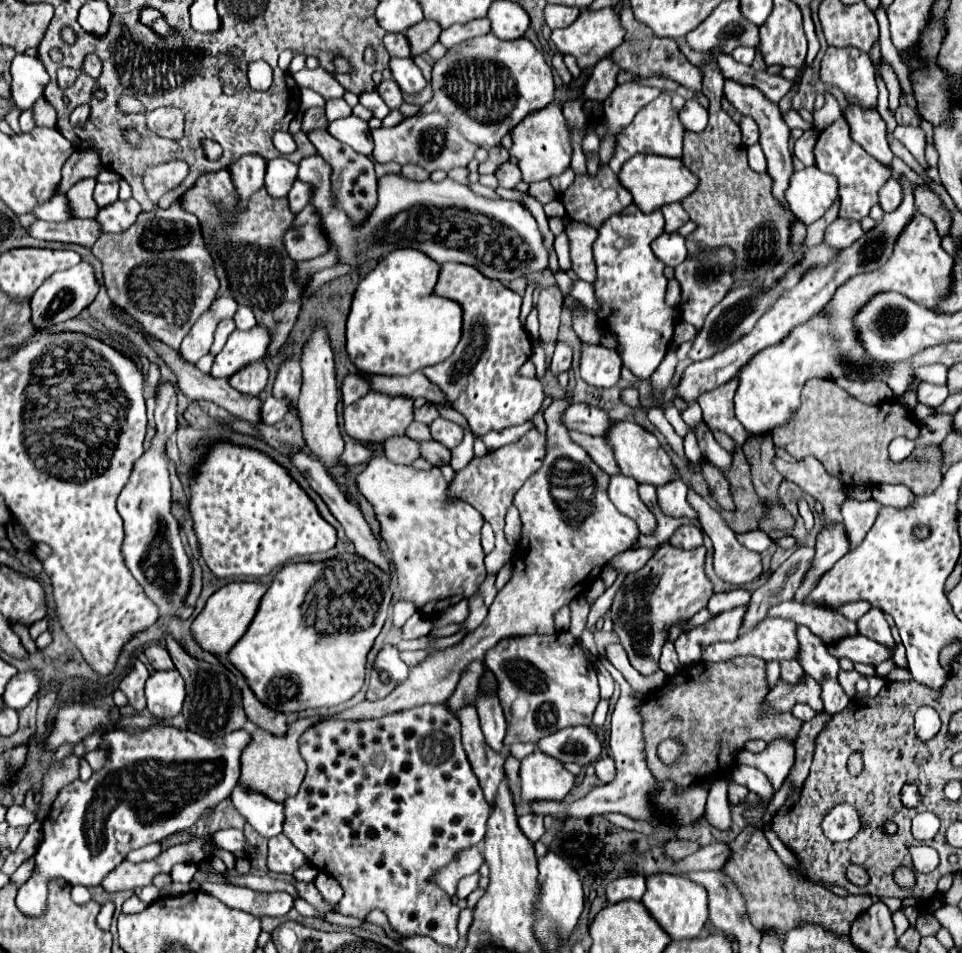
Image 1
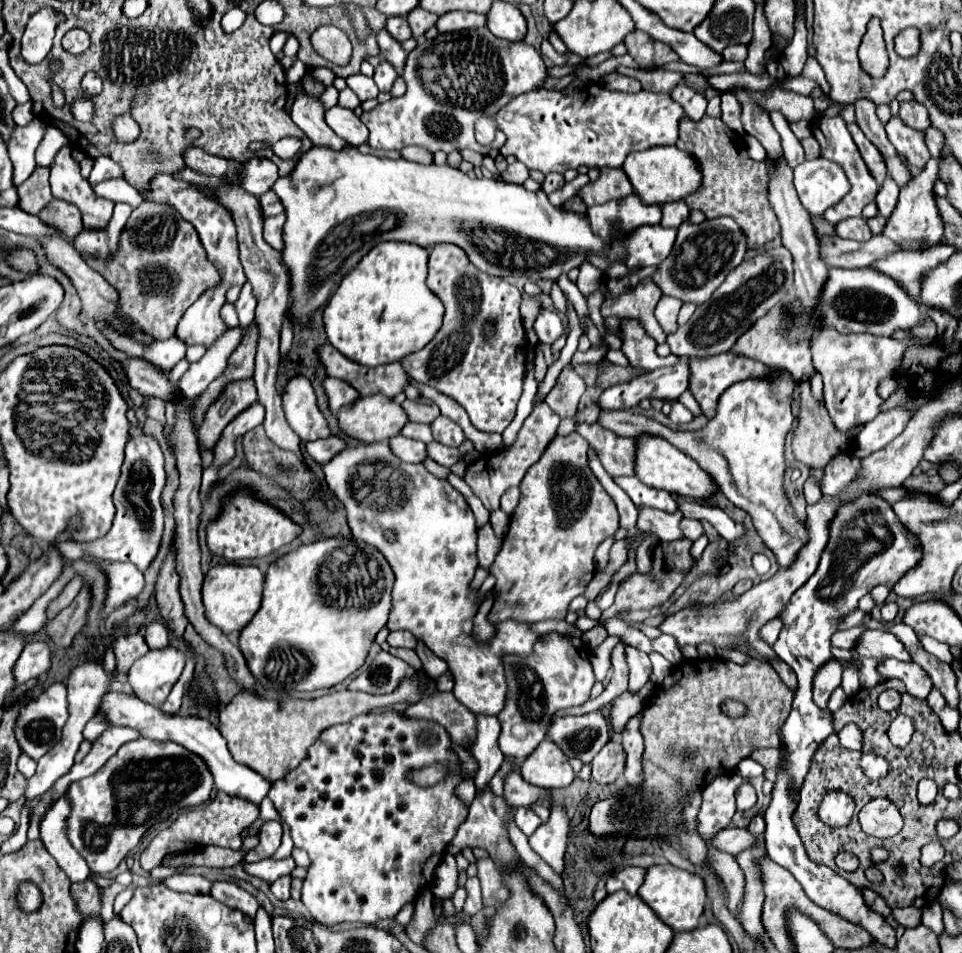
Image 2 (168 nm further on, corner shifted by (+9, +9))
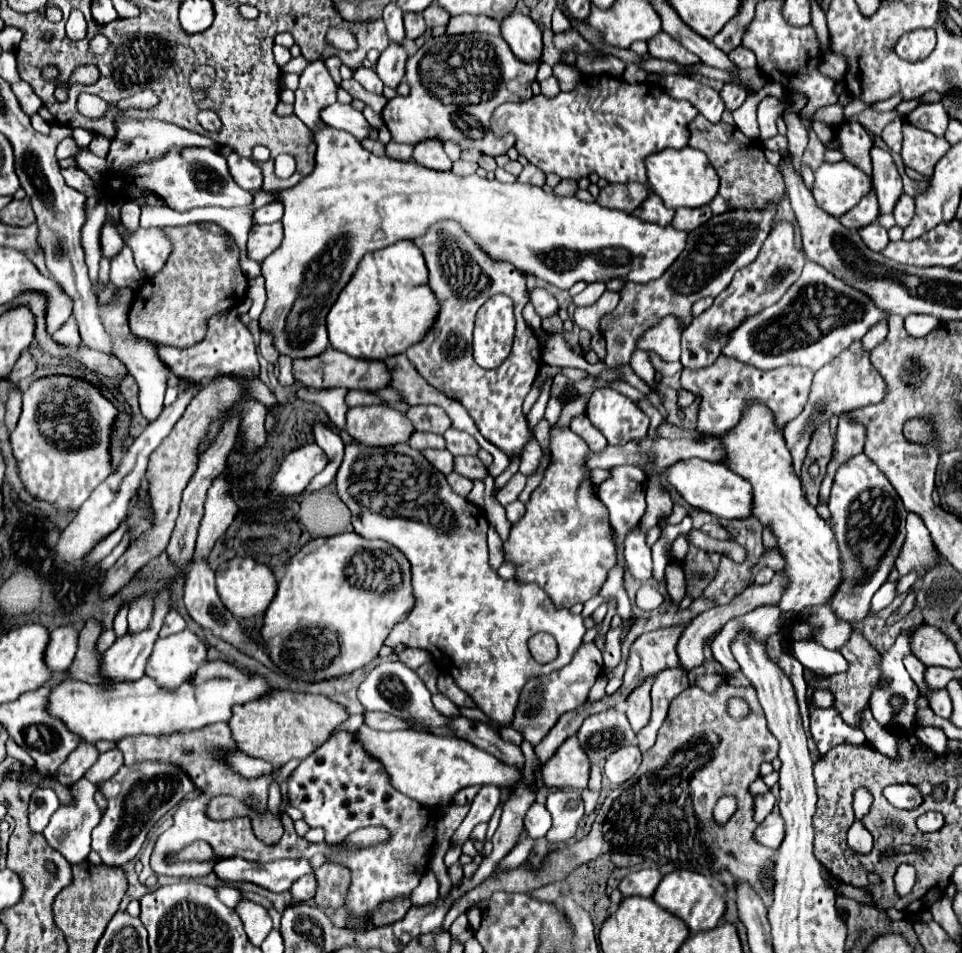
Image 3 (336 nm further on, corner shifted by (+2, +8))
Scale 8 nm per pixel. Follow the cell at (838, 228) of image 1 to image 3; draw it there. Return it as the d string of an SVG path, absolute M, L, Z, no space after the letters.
M875 222L875 224L869 224L869 226L865 226L865 228L861 228L859 234L861 234L863 242L865 242L871 250L875 250L875 252L881 252L881 250L887 248L887 244L889 244L887 230L881 228L877 222Z

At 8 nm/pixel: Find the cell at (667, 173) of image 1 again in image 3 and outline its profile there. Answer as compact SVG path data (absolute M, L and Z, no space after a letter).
M683 148L683 150L661 150L659 154L653 154L647 158L647 176L649 176L649 188L663 198L667 208L699 208L709 204L719 190L719 176L715 168L709 164L707 156L701 150L695 148Z

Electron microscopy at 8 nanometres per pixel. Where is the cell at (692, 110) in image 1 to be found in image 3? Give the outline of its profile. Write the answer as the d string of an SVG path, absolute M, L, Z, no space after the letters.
M663 76L661 88L677 100L691 102L709 122L719 122L725 112L725 104L723 104L723 98L719 96L719 92L695 78Z

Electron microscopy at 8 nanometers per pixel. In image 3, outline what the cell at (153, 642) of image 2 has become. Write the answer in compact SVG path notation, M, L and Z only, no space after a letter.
M171 610L165 618L165 624L163 624L159 636L171 636L171 634L177 634L181 630L185 630L185 620L177 610Z

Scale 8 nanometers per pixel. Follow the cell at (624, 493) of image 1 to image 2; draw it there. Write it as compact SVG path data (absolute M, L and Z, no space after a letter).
M638 507L638 529L650 531L660 537L660 541L676 541L682 539L682 531L678 527L682 519L682 513L666 513L660 509L648 509L648 507Z

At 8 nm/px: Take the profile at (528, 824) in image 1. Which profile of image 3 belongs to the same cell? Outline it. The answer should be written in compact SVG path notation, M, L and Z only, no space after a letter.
M535 802L531 806L531 810L527 812L527 816L525 816L525 830L527 830L527 834L531 838L535 838L535 840L537 838L545 838L549 828L551 828L551 814L547 812L545 804Z

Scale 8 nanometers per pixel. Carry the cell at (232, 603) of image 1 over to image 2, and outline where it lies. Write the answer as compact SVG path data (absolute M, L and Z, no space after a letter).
M238 565L212 567L206 573L204 585L202 585L206 619L226 635L230 635L232 631L244 629L246 623L252 619L252 615L260 609L262 583L264 583L264 575L258 567L238 567Z

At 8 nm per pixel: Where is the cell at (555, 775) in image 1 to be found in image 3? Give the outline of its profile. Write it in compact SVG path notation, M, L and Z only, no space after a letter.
M575 736L567 738L561 748L555 752L551 760L541 766L543 780L549 788L587 788L591 772L591 762L583 752L579 740Z

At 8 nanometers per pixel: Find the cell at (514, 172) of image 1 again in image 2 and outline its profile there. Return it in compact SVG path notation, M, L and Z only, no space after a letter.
M514 161L508 165L508 169L502 173L502 179L508 183L524 183L528 179L528 169L524 167L524 163Z

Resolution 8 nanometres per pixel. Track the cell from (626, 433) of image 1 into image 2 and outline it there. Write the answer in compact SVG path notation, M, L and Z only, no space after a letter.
M638 435L636 437L634 473L648 487L664 489L672 495L682 495L682 497L692 497L692 499L710 497L718 489L716 481L692 457L688 457L680 449L672 447L666 439L660 439L654 435Z

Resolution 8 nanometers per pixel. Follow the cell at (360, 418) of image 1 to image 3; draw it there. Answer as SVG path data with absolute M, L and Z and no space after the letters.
M359 406L347 410L347 432L363 446L391 446L407 442L413 424L405 414L389 406Z

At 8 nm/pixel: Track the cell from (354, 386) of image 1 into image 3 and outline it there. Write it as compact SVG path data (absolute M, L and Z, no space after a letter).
M301 385L296 388L296 395L300 399L319 404L329 414L329 420L335 424L337 430L345 428L345 412L347 412L345 394L347 394L345 388L319 390L319 392L310 391Z

